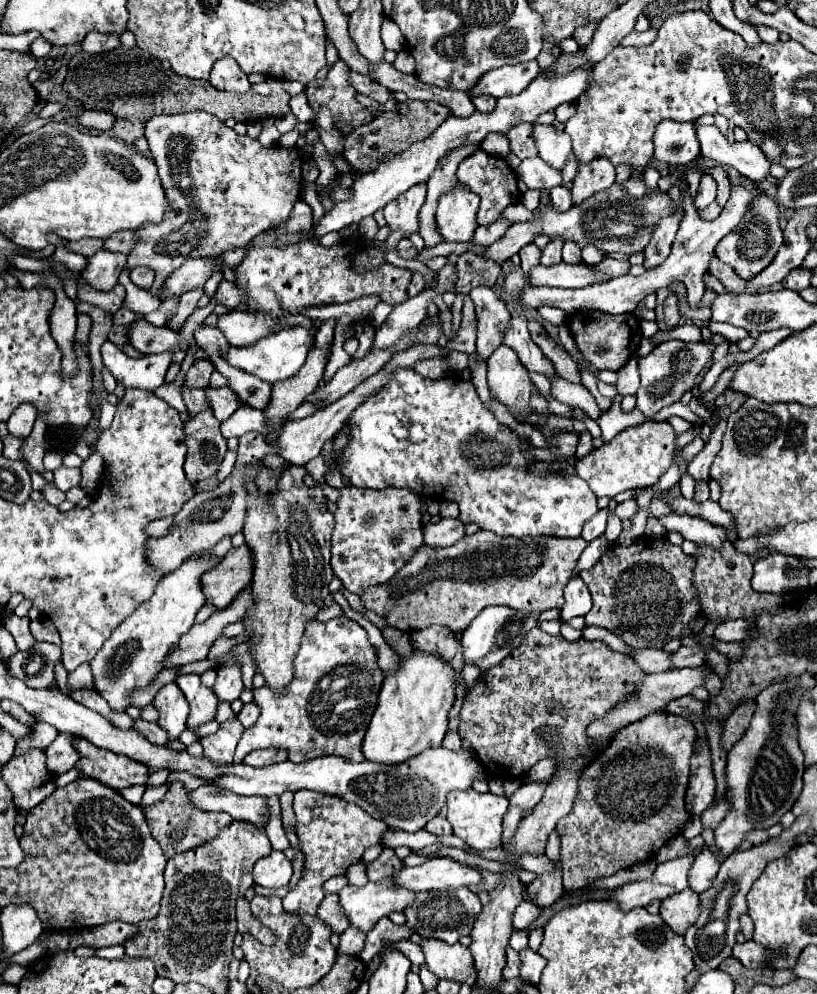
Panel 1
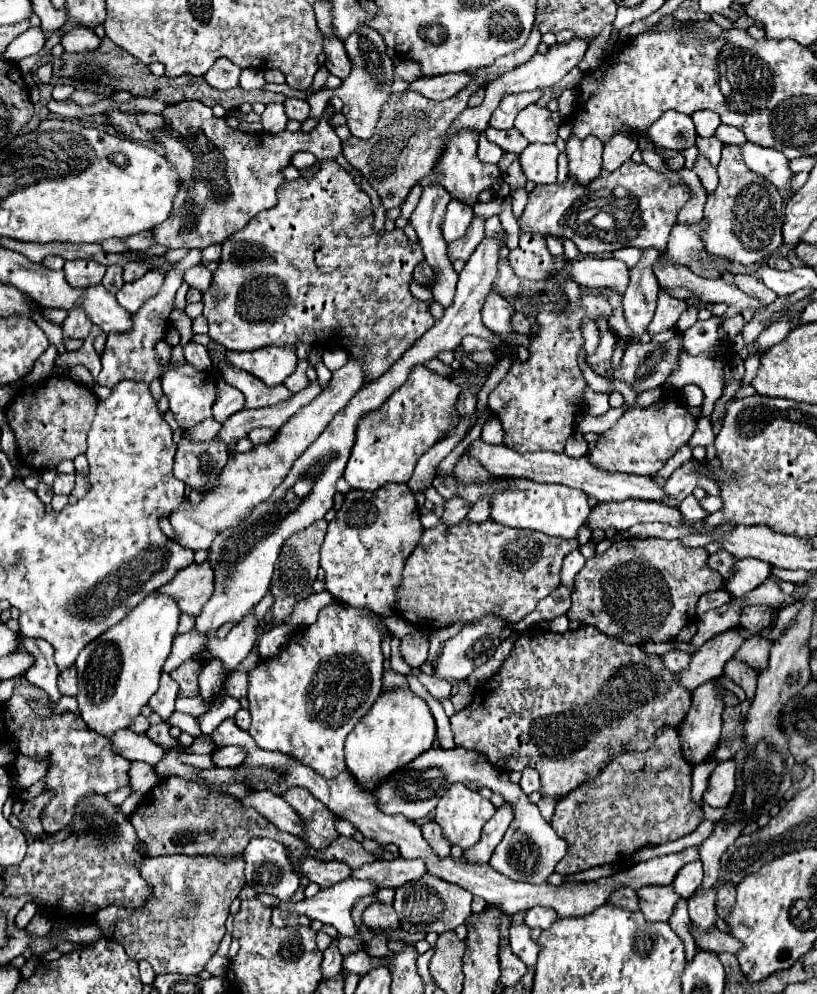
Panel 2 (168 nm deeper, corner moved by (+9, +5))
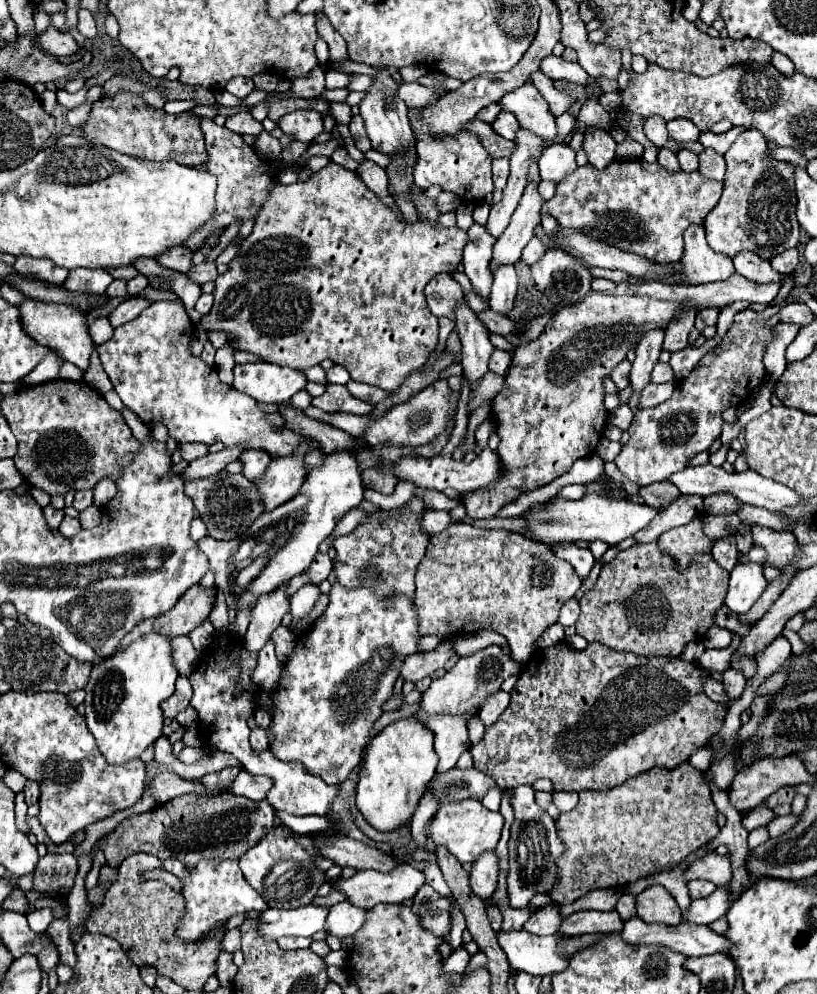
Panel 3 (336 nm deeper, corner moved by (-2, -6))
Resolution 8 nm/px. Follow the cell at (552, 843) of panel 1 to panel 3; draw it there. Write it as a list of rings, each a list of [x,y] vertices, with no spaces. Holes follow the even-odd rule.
[[[553,793],[553,803],[561,813],[569,811],[577,805],[577,793]]]

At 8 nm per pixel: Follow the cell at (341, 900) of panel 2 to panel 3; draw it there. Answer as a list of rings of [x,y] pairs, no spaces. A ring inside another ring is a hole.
[[[305,905],[299,909],[267,909],[263,911],[259,921],[259,933],[265,939],[277,941],[281,935],[301,935],[311,937],[317,931],[325,931],[325,919],[327,919],[325,907]]]

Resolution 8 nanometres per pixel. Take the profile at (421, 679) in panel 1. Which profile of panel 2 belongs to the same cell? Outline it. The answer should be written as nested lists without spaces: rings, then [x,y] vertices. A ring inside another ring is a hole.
[[[410,688],[384,690],[372,704],[370,712],[356,724],[346,738],[346,764],[350,774],[368,790],[374,788],[388,774],[412,762],[422,752],[430,750],[436,740],[436,722],[424,698]]]

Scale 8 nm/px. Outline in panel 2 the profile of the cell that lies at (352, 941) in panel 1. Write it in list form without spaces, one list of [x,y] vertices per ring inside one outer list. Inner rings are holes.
[[[336,940],[324,950],[324,960],[322,960],[322,974],[324,978],[332,978],[338,972],[342,972],[342,954],[338,950]]]

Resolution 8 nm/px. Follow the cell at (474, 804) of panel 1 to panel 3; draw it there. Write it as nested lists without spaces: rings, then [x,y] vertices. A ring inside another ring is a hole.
[[[463,799],[463,801],[443,803],[439,807],[439,811],[435,813],[435,817],[429,825],[429,839],[435,845],[447,847],[461,863],[473,863],[483,851],[495,849],[495,845],[501,837],[501,827],[503,827],[501,813],[489,811],[477,799]]]

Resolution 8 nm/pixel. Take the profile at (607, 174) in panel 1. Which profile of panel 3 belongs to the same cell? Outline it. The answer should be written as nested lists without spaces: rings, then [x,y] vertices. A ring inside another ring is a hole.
[[[587,127],[583,147],[595,169],[605,169],[615,159],[615,141],[609,131],[601,127]]]

